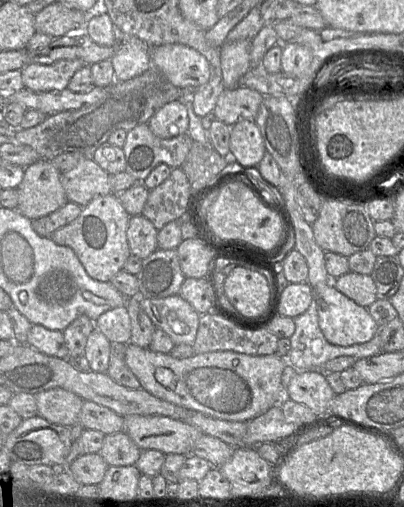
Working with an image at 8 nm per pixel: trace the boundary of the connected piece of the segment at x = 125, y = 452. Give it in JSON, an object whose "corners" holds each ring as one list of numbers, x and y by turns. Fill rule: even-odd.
{"corners":[[124,432,105,435,98,454,108,466,135,465,142,450]]}

